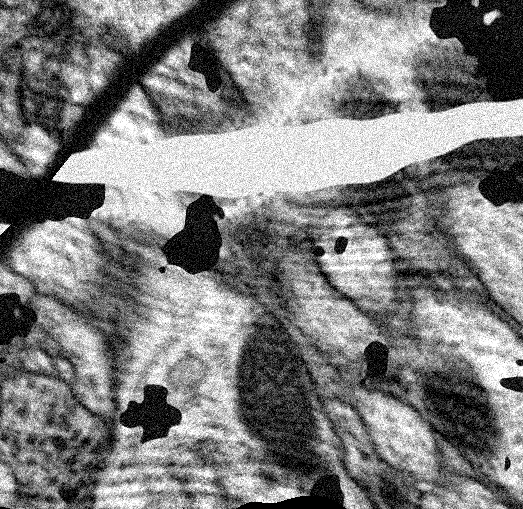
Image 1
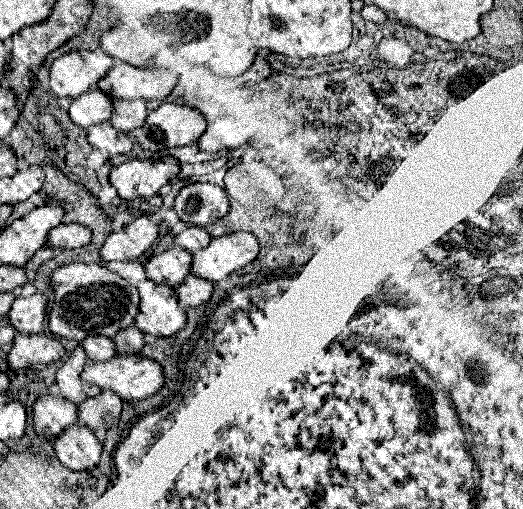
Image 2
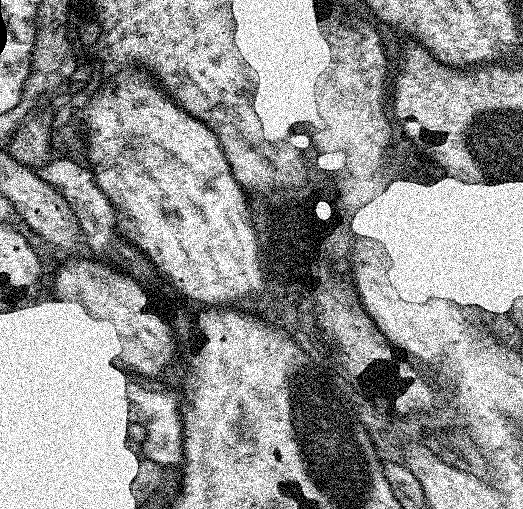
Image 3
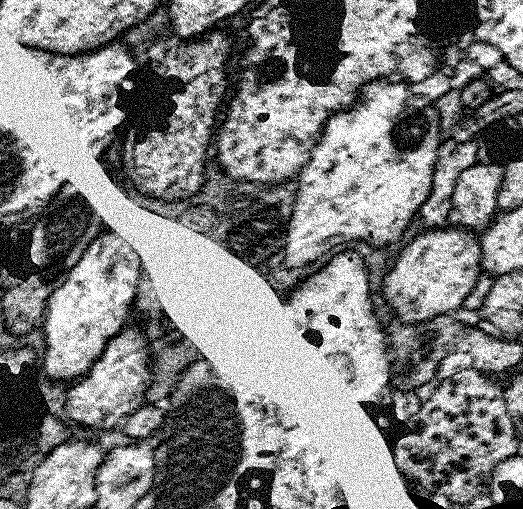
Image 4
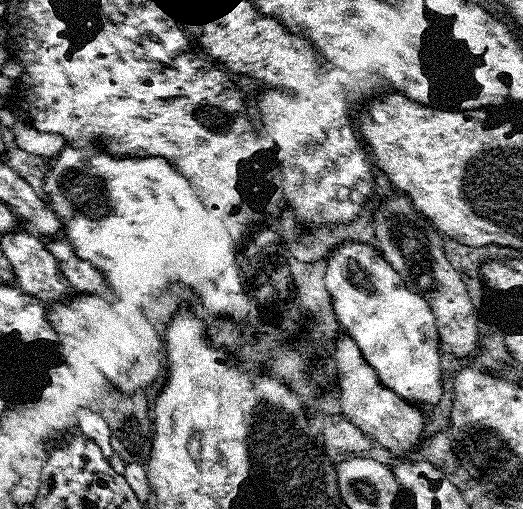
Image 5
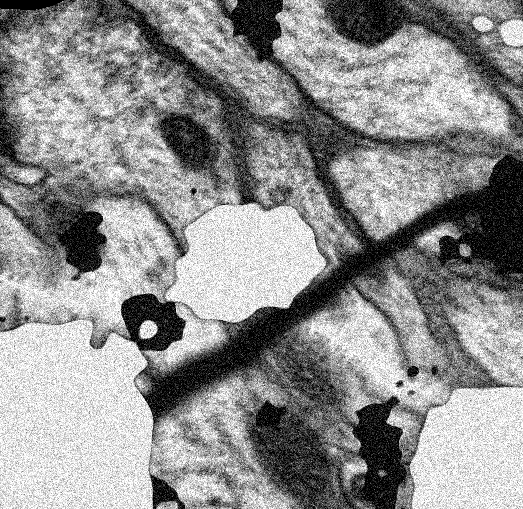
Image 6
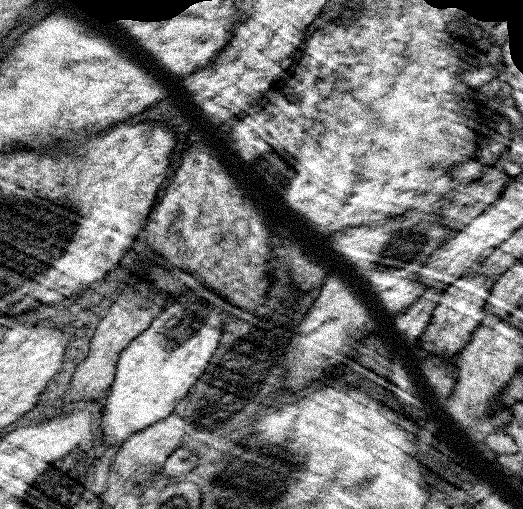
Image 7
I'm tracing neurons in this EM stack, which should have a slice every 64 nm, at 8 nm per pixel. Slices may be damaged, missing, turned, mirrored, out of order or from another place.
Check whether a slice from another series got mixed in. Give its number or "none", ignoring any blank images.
2

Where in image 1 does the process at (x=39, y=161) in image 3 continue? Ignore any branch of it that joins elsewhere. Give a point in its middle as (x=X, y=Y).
(x=0, y=105)

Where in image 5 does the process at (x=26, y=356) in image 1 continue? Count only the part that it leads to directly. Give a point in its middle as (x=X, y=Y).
(x=94, y=425)

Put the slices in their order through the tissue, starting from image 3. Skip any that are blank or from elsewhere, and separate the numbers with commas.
3, 1, 4, 5, 6, 7

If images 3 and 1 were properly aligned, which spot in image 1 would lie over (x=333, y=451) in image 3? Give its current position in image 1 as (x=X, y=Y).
(x=275, y=395)

